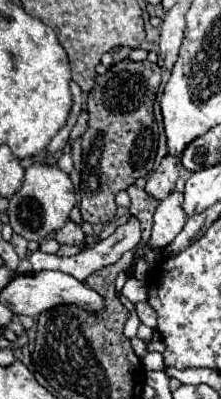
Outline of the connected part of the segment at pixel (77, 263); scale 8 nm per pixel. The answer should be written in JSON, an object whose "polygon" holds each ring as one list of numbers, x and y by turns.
{"polygon":[[132,217,126,225,118,227,108,239,96,243,94,247,80,251,72,257,60,257,50,255,44,251,34,251,30,255,30,263,34,271,44,269,56,269,62,273,72,275,78,281,84,281,88,275,96,273,98,269,116,263,126,251,134,249,140,243,140,223,136,217]]}

